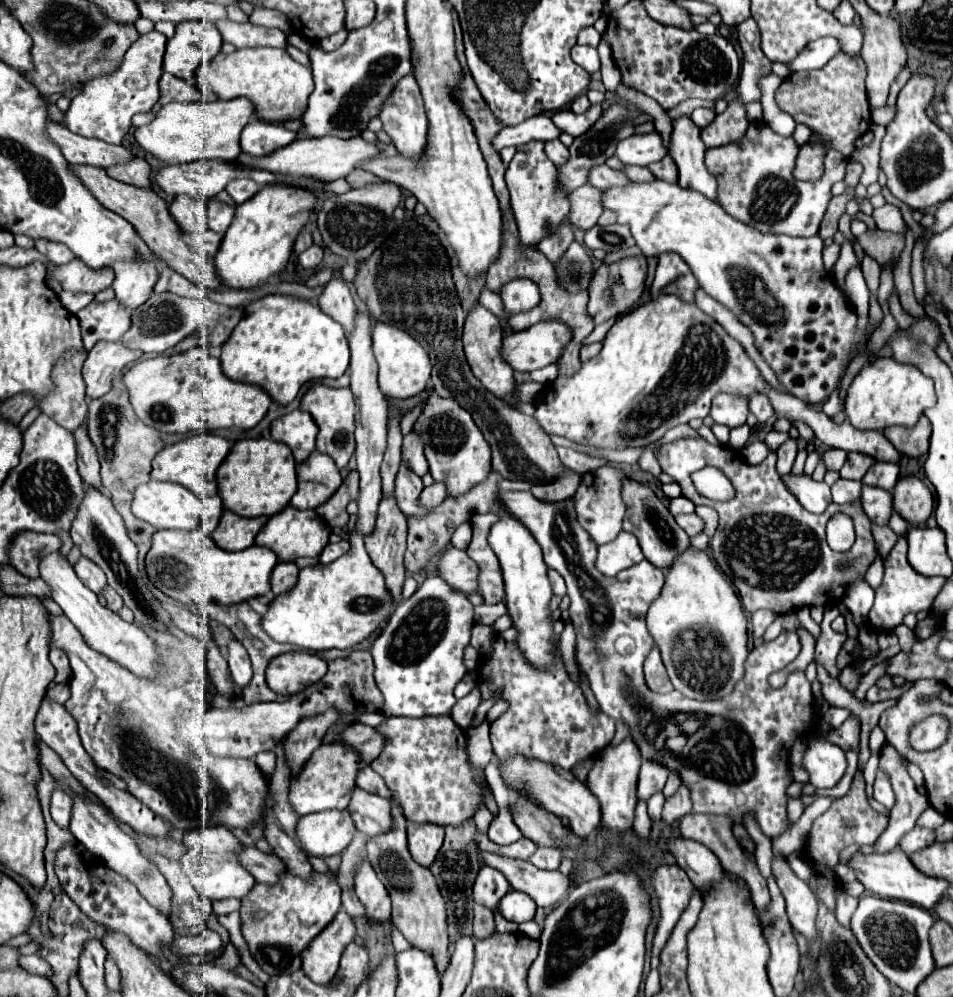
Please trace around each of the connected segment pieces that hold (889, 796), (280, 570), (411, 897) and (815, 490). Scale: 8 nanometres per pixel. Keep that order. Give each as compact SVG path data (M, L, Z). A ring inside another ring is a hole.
M878 772L876 776L876 782L874 782L874 798L884 804L888 810L896 804L896 796L894 796L894 790L890 788L890 780L886 780L886 774Z
M278 562L272 572L272 578L270 578L270 586L272 586L274 596L290 592L298 582L298 572L300 570L294 562Z
M392 800L394 806L394 826L390 832L382 836L374 836L368 840L366 858L370 860L374 872L384 882L392 898L392 924L404 934L404 938L418 950L430 954L434 958L438 976L442 976L450 964L448 952L448 928L446 928L446 906L440 894L440 888L432 876L432 872L420 864L416 864L408 852L406 842L406 818L402 818L400 806Z
M784 474L782 476L784 486L794 494L794 498L800 502L800 506L812 514L822 514L824 508L832 502L830 486L826 482L816 482L808 474Z

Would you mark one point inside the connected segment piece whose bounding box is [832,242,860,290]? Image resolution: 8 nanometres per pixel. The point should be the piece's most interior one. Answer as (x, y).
(846, 260)

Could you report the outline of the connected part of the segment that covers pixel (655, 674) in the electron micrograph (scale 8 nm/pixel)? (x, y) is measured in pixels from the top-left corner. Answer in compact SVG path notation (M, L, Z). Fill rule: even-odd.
M652 648L650 656L646 658L644 662L644 680L648 684L648 688L652 692L658 692L658 694L666 694L666 692L672 692L674 686L670 684L668 680L668 674L666 674L666 668L660 660L660 652L658 648Z

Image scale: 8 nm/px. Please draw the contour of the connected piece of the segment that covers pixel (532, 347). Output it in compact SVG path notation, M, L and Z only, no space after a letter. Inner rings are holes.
M538 322L522 332L512 332L502 340L502 358L518 372L532 372L554 364L568 344L570 332L562 322Z

